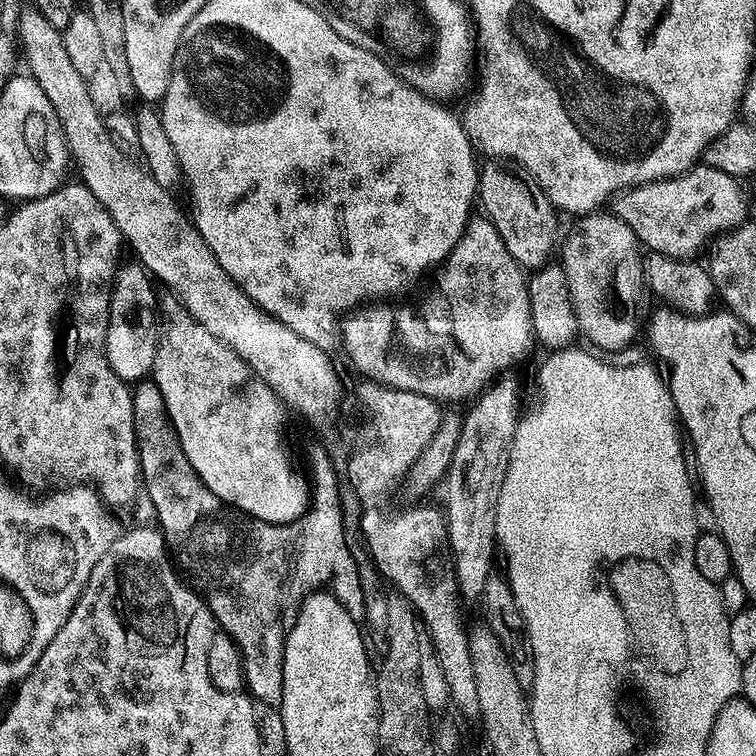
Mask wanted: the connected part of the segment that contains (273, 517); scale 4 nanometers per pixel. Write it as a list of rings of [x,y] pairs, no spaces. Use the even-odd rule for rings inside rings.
[[[164,294],[158,300],[158,339],[150,379],[162,390],[170,422],[190,458],[190,466],[202,482],[222,502],[231,504],[247,516],[271,524],[289,524],[301,516],[310,503],[310,484],[300,480],[300,472],[292,465],[288,444],[284,441],[286,405],[250,370],[250,366],[230,346],[226,346],[206,326],[199,324],[184,309],[179,296]]]

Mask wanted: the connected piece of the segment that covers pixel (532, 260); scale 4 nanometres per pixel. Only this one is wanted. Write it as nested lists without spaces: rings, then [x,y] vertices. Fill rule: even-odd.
[[[485,159],[478,168],[478,204],[484,207],[483,215],[492,221],[506,250],[510,250],[521,268],[539,270],[553,259],[558,244],[558,212],[525,168],[510,160]]]

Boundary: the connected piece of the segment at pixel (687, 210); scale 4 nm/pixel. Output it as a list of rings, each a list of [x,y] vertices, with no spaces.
[[[693,166],[681,176],[639,184],[620,193],[614,200],[614,214],[634,230],[637,240],[648,252],[690,260],[699,257],[704,247],[707,249],[725,232],[739,228],[749,219],[748,200],[740,184],[737,177],[722,170]]]

